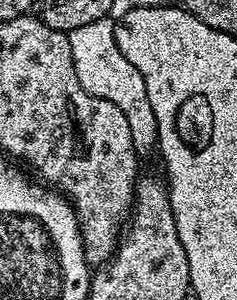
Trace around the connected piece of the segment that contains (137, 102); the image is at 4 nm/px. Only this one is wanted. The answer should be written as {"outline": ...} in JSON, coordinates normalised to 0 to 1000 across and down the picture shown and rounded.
{"outline":[[[468,57],[418,60],[384,80],[295,100],[283,117],[333,280],[363,307],[460,333],[515,367],[544,403],[553,467],[565,470],[578,517],[608,520],[637,493],[646,503],[671,470],[662,393],[633,350],[612,260],[549,213],[494,153],[485,70]]]}

